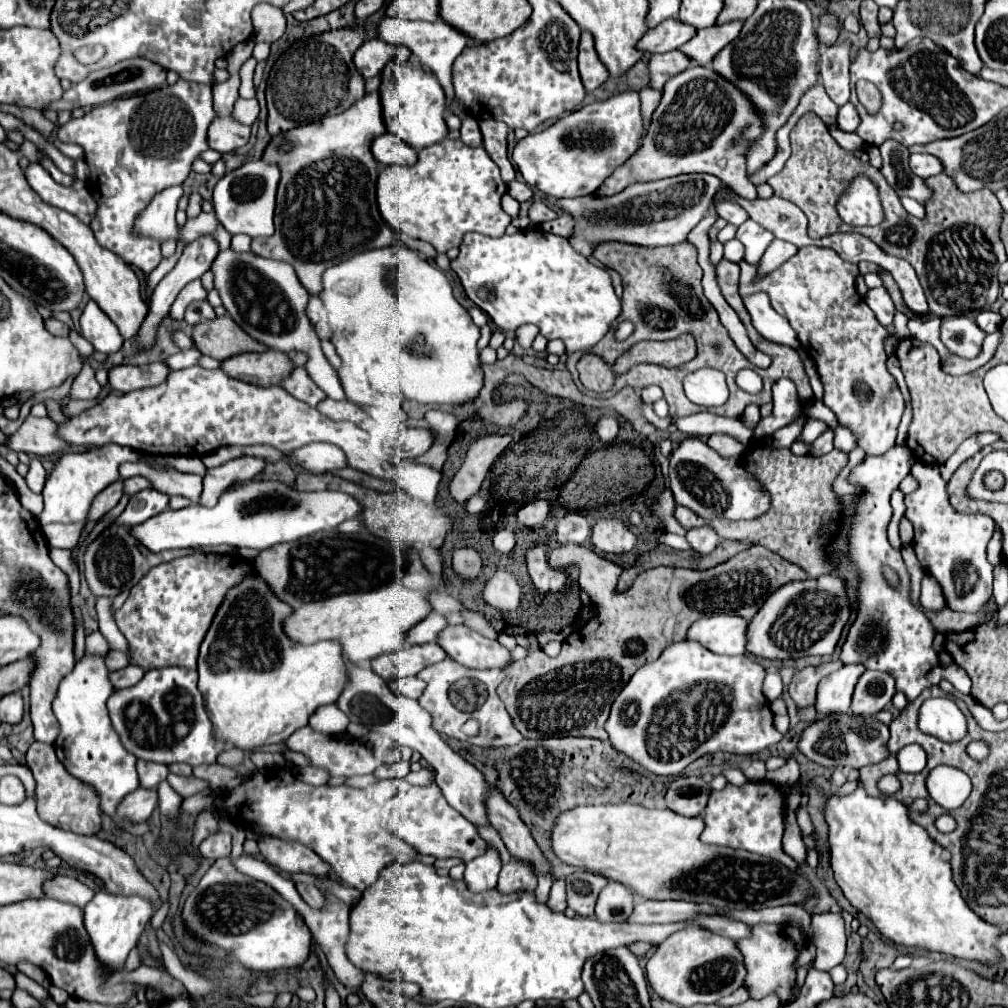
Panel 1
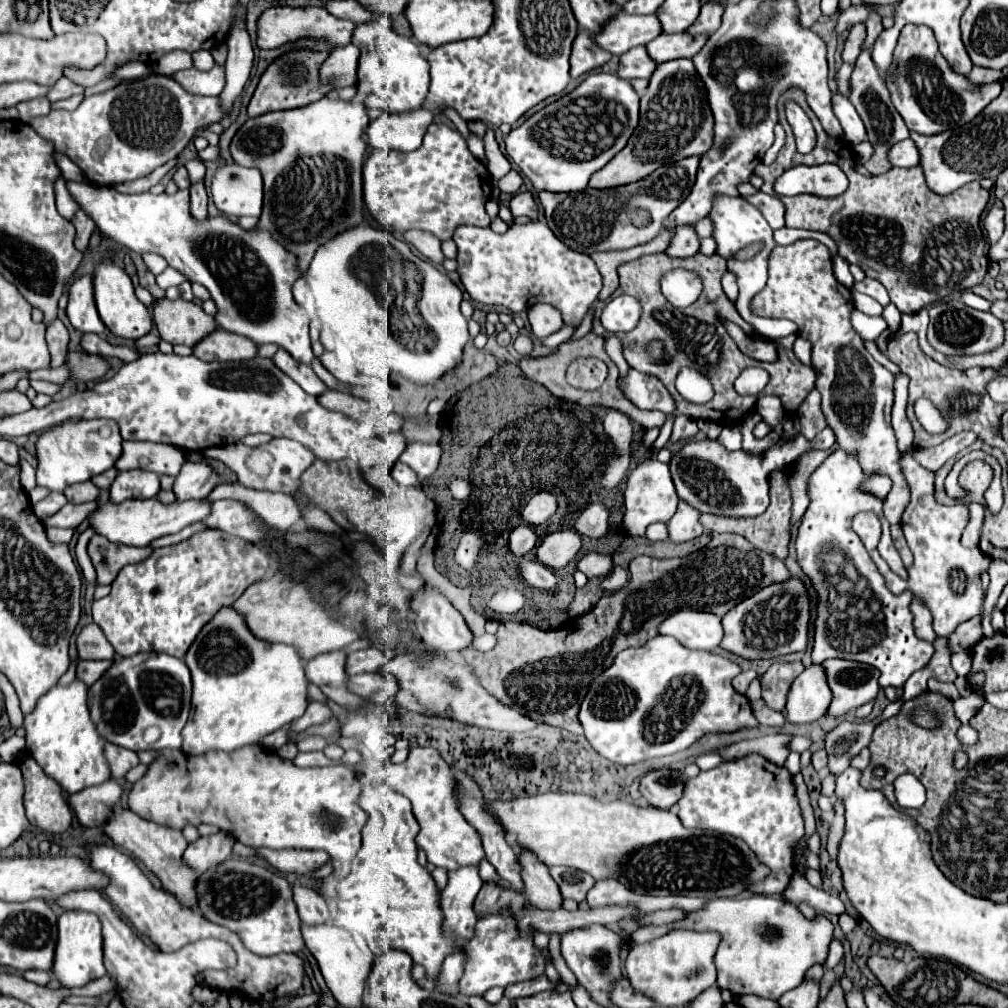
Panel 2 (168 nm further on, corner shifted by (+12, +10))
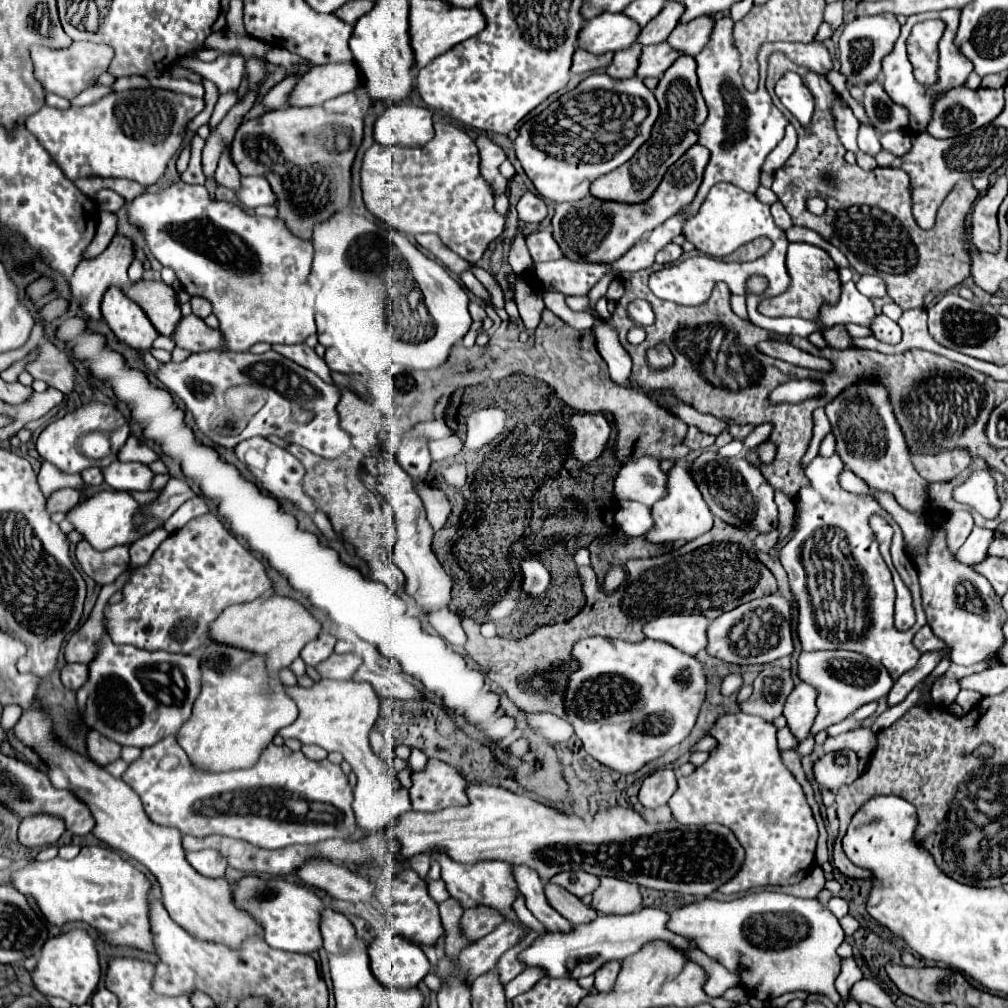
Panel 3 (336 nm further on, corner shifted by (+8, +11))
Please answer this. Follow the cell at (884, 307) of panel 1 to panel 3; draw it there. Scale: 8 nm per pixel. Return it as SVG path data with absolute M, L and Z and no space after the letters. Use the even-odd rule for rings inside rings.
M861 276L861 280L857 282L857 290L865 294L867 298L885 298L887 296L885 282L875 276Z

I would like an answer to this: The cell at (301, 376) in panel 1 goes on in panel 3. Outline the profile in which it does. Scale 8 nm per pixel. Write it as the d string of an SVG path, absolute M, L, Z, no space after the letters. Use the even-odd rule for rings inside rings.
M293 344L293 346L273 346L275 352L283 354L285 358L291 358L293 362L297 362L299 366L311 370L313 374L317 374L319 378L323 378L323 382L327 384L333 384L331 380L331 374L329 374L329 368L325 364L323 358L319 358L315 354L313 348L309 348L307 344Z

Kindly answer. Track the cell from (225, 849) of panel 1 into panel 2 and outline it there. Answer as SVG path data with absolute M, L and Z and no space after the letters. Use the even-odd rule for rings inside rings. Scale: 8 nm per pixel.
M223 831L209 835L209 837L201 837L185 849L183 861L191 869L205 873L207 869L211 869L231 857L233 843L235 843L235 839Z

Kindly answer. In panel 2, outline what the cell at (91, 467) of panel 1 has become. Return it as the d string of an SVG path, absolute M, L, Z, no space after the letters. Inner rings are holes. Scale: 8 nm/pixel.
M81 419L67 421L59 427L47 429L39 435L35 443L37 451L37 485L43 485L51 491L63 491L73 483L89 481L91 475L99 475L115 465L121 455L121 435L119 427L111 419Z

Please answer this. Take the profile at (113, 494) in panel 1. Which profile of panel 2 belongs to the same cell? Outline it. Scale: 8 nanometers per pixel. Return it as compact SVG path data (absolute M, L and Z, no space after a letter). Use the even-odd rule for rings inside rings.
M85 481L85 483L75 483L67 487L63 495L67 497L69 503L85 503L85 501L95 501L99 495L99 489L91 481Z

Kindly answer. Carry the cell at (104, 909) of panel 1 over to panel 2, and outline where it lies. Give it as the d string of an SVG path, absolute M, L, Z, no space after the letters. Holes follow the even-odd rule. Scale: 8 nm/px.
M71 909L59 917L57 929L59 929L59 933L57 933L57 943L55 943L51 975L61 983L61 987L65 987L65 989L83 987L89 981L103 977L105 965L103 965L103 937L101 937L99 919L87 911L83 913L83 911Z

